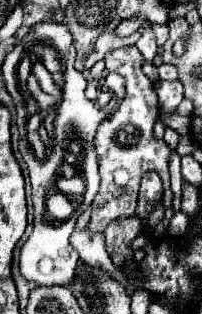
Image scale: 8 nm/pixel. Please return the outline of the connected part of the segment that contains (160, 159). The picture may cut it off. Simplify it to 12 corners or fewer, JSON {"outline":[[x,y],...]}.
{"outline":[[135,46],[109,52],[127,96],[95,138],[101,188],[89,230],[133,216],[141,176],[163,180],[169,146],[155,140],[157,92]]}

